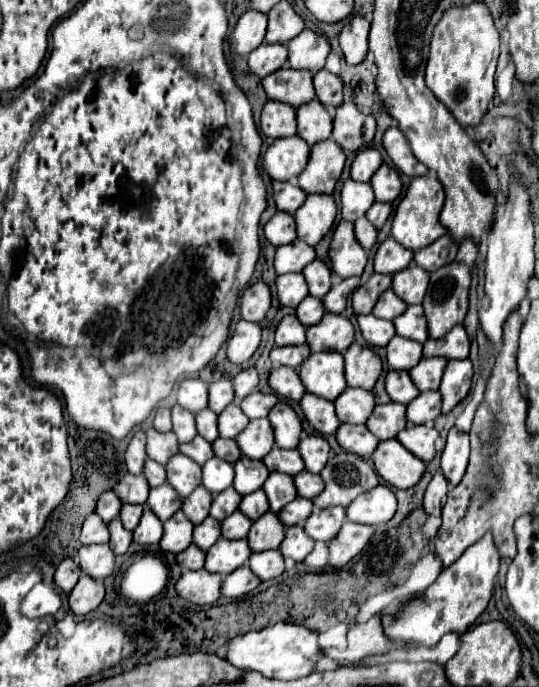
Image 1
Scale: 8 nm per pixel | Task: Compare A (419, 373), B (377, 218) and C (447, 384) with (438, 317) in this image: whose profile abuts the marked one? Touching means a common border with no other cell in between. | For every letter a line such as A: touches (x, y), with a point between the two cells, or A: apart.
A: apart
B: apart
C: apart

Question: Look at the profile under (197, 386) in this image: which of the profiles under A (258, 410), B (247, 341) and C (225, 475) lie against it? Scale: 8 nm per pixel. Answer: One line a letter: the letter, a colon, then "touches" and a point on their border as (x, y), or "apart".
A: apart
B: apart
C: apart

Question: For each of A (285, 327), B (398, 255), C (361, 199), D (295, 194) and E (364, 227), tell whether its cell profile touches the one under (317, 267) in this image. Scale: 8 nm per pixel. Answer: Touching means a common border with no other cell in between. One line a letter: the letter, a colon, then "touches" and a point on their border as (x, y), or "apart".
A: apart
B: apart
C: apart
D: apart
E: apart

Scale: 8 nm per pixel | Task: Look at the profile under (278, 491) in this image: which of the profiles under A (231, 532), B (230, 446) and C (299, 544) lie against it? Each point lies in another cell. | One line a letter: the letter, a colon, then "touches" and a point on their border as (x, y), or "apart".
A: apart
B: apart
C: apart

